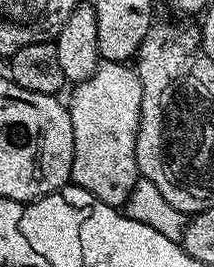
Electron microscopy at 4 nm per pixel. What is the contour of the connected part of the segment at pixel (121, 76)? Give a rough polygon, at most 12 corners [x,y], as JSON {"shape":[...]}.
{"shape":[[102,61],[68,100],[70,181],[125,206],[142,88]]}

